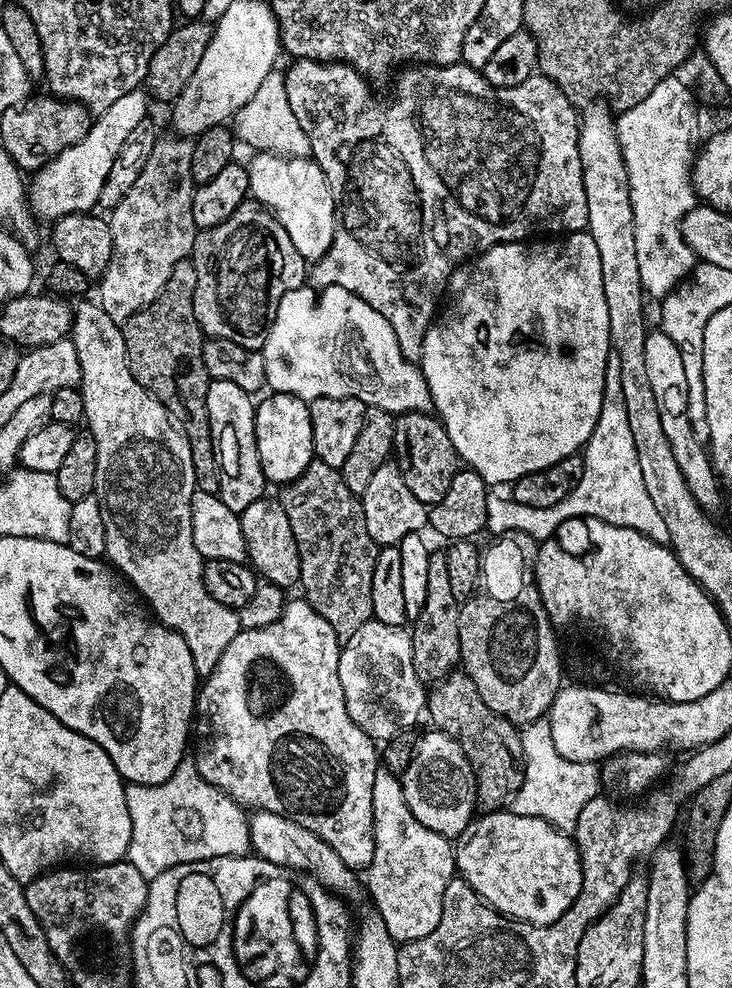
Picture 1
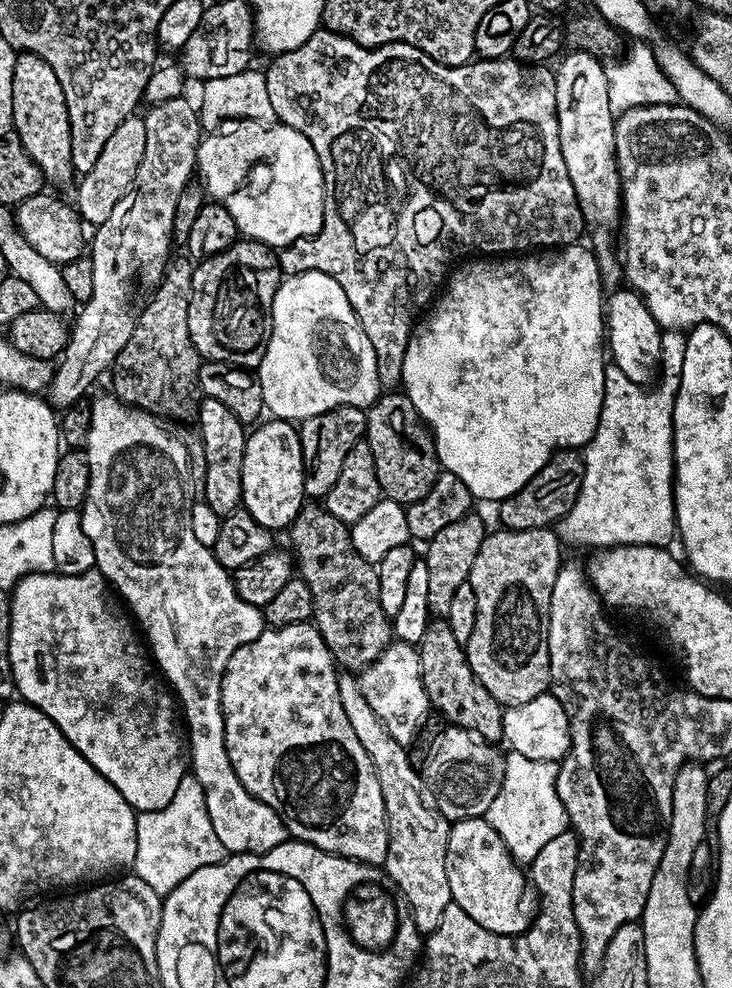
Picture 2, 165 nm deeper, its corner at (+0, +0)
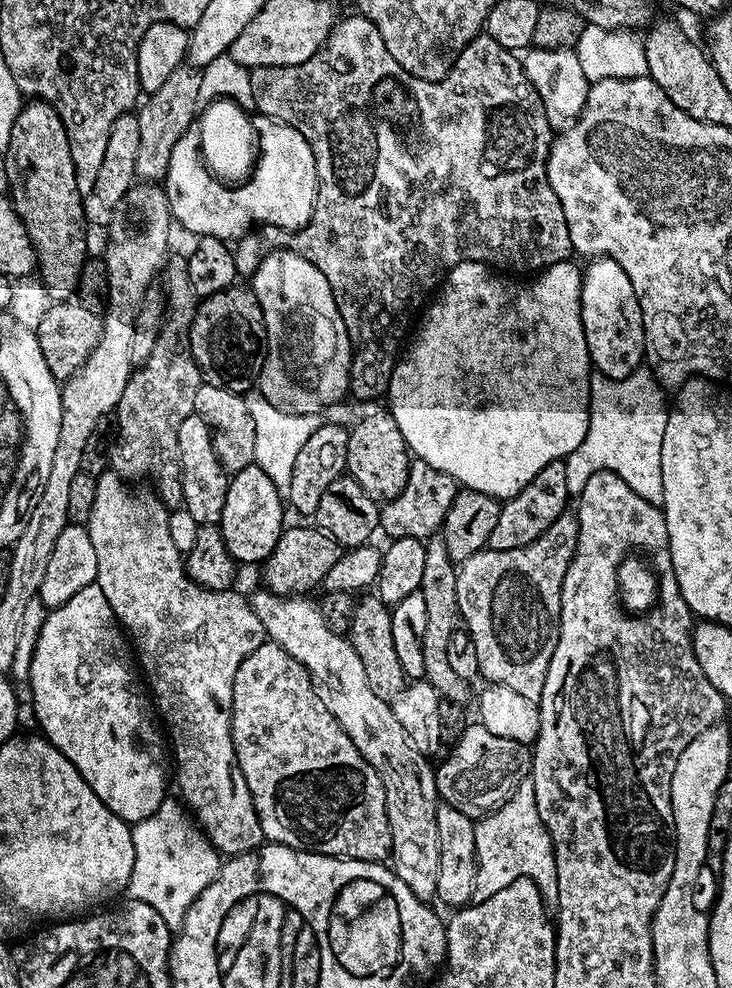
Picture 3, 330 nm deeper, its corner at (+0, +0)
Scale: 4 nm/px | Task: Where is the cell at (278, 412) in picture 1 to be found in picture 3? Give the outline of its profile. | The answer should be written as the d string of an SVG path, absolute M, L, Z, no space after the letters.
M256 463L235 473L228 482L226 504L222 506L222 518L218 525L232 559L241 565L263 562L274 550L286 527L284 508L286 512L281 489Z

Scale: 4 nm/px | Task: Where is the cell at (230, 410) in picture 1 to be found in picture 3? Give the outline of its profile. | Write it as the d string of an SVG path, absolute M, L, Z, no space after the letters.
M193 414L182 418L182 426L178 426L178 454L180 455L178 496L182 501L182 507L188 511L190 518L194 518L198 526L219 525L222 506L226 504L230 476L218 462L218 456L214 454L212 429L206 422L202 422L200 416Z

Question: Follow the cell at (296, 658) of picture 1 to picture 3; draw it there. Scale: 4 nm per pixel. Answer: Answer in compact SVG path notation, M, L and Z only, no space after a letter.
M265 642L238 666L232 683L232 741L265 841L350 860L380 862L391 853L380 775L322 706L310 674L282 646Z

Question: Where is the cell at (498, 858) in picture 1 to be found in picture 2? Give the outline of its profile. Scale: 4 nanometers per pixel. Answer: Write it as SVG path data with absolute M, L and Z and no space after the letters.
M475 816L469 820L455 821L455 823L449 827L448 853L446 854L446 878L450 878L450 894L452 895L452 904L455 905L455 907L466 910L466 914L470 914L470 918L474 918L474 922L478 922L478 926L482 926L486 930L490 930L499 936L519 936L520 933L527 932L528 929L532 927L534 923L534 908L531 908L528 904L524 904L524 895L526 895L527 892L530 892L530 884L526 879L525 869L523 872L520 868L523 867L521 867L517 861L513 860L511 854L508 852L508 848L502 842L502 838L496 833L494 826L490 826L488 824L487 819Z

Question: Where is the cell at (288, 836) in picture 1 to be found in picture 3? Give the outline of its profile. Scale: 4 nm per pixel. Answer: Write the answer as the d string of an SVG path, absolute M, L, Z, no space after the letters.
M111 470L96 477L94 506L86 525L90 542L94 542L94 554L98 554L96 583L102 594L106 594L106 602L110 602L123 631L130 637L135 655L136 652L140 655L139 667L142 672L144 667L151 699L170 737L171 751L172 748L176 751L176 780L180 783L179 795L183 803L194 813L195 823L217 852L228 858L255 852L265 843L264 831L234 754L232 683L238 666L242 666L244 659L258 650L258 646L265 644L264 627L258 614L254 614L247 595L239 596L236 590L211 592L188 577L185 557L178 546L174 546L174 538L170 538L169 509L165 501L156 494L131 496L128 488L119 474Z

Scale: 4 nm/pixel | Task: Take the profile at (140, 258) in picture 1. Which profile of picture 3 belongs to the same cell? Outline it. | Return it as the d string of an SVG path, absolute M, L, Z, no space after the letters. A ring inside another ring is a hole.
M181 66L158 86L143 101L139 109L140 129L142 138L138 142L138 158L136 159L136 174L144 182L163 181L166 170L170 164L170 154L178 142L182 133L189 131L193 127L194 121L198 116L198 86L201 85L201 69L189 66ZM148 100L148 101L146 101Z

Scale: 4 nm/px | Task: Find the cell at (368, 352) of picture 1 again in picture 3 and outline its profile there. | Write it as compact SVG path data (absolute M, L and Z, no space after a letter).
M277 250L269 256L265 255L261 259L256 268L256 272L250 277L250 287L254 295L258 298L260 308L264 311L264 339L266 341L266 351L264 354L264 369L260 372L258 381L259 395L265 396L274 406L285 409L290 412L298 412L301 414L320 414L323 408L328 408L331 404L336 404L345 395L349 395L350 389L350 370L352 369L352 353L354 351L354 341L348 335L348 328L344 325L342 314L338 310L338 306L334 302L334 294L330 290L330 282L326 282L326 274L322 274L322 270L318 270L318 266L314 266L300 257L297 253L287 250Z

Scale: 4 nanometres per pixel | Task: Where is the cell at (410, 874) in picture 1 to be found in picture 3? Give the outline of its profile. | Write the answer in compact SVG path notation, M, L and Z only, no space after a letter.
M267 590L251 593L250 603L254 614L264 627L265 637L271 643L282 646L286 654L290 654L306 669L312 679L314 690L318 698L322 698L322 706L334 714L334 718L342 726L342 730L354 742L354 746L374 766L380 775L384 787L384 801L388 825L392 835L392 850L390 853L390 867L393 872L402 878L409 890L420 901L432 902L436 900L438 890L438 866L440 865L440 843L438 842L438 822L436 821L436 806L438 793L436 791L436 773L429 757L423 756L419 750L406 738L406 730L402 730L398 718L394 718L394 710L389 701L378 698L374 690L370 690L370 682L366 682L366 670L362 670L362 658L354 654L354 646L348 641L347 635L339 636L326 626L322 618L317 601L302 596L276 596Z

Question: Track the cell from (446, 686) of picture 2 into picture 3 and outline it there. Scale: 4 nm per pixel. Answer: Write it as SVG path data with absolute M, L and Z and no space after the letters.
M443 535L429 536L424 549L426 550L426 567L422 569L420 593L426 598L426 634L422 634L422 658L426 662L424 679L434 686L441 700L458 702L462 705L473 699L474 688L469 681L463 680L452 669L446 658L446 650L450 646L450 634L458 628L458 564L450 558L446 551Z

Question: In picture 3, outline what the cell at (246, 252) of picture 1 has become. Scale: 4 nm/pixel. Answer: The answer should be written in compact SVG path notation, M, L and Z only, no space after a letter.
M233 286L213 296L205 296L196 305L196 313L192 319L192 328L188 332L192 356L200 368L203 383L222 386L233 390L245 390L257 383L260 372L264 369L266 341L264 339L264 311L260 308L258 298L251 287Z

